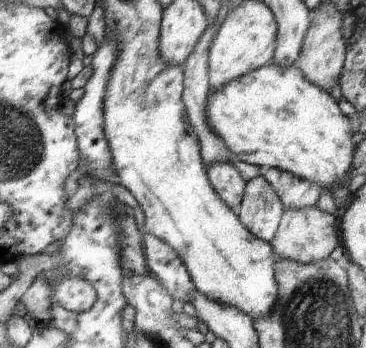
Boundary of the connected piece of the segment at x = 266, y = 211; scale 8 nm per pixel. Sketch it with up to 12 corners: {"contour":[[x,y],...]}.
{"contour":[[266,179],[246,183],[242,226],[270,243],[285,206]]}

